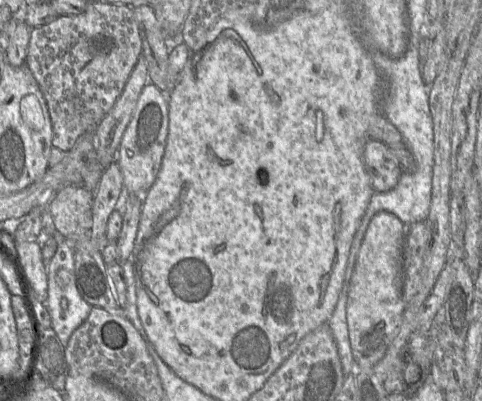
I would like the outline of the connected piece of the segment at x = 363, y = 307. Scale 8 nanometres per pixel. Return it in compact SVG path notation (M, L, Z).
M380 212L370 221L360 250L355 267L350 279L346 318L350 345L355 361L355 370L370 368L380 361L393 341L400 327L402 316L406 307L403 298L403 259L402 245L407 226L394 214Z

